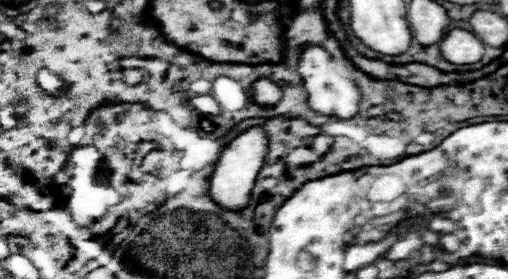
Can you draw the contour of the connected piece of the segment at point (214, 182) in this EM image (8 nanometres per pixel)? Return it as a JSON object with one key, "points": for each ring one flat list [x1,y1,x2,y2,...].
{"points":[[254,126,241,132,233,142,229,142,223,148,221,158,217,160,215,170,209,178,209,196,221,210,239,212,249,206,257,176,265,163,264,157,268,153,268,144,269,136,266,131,260,126]]}

